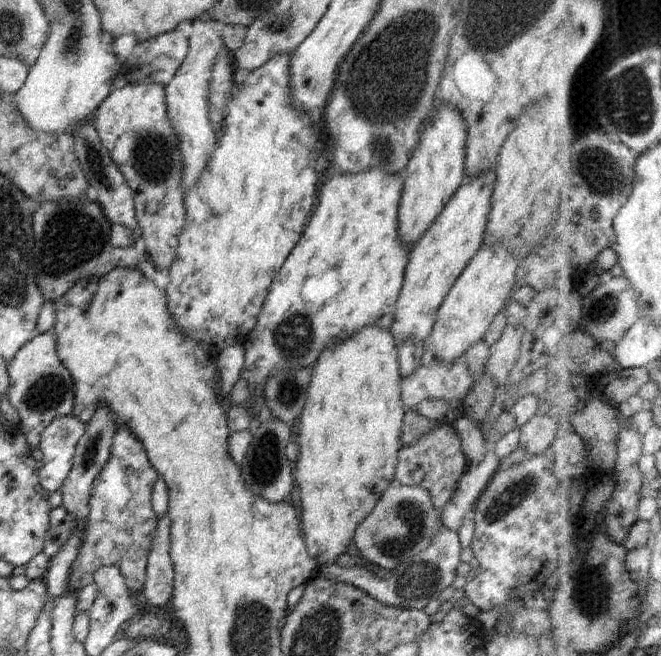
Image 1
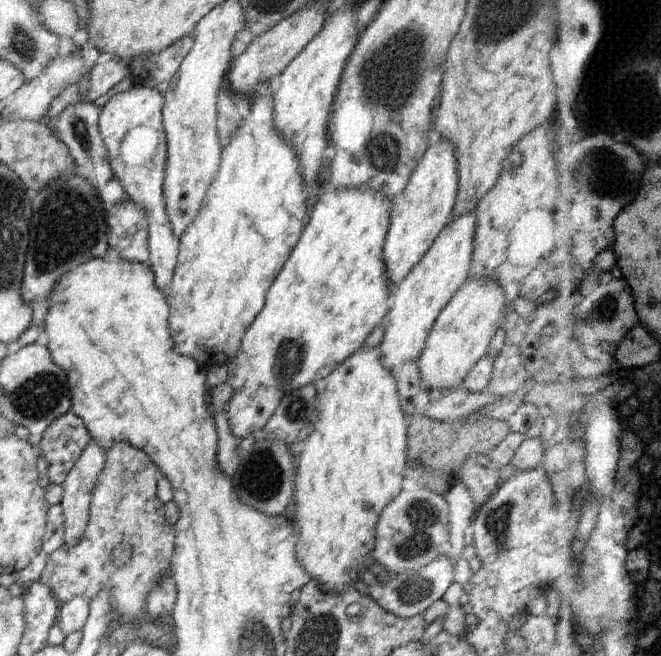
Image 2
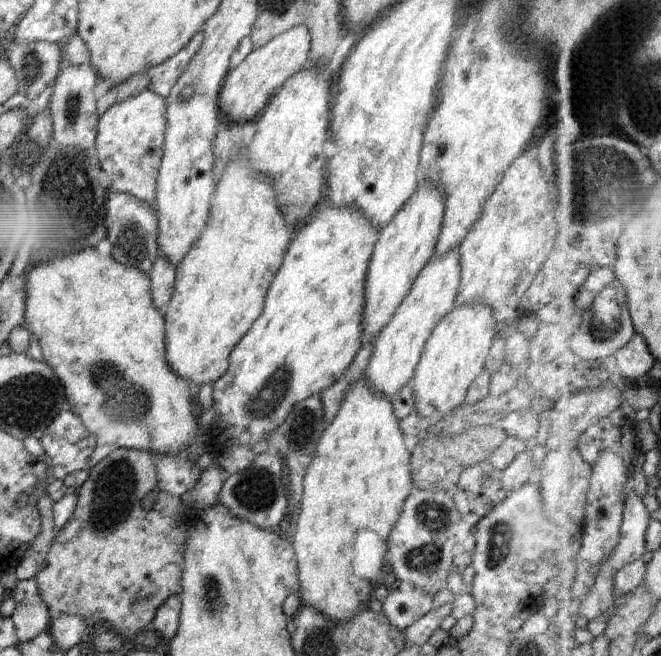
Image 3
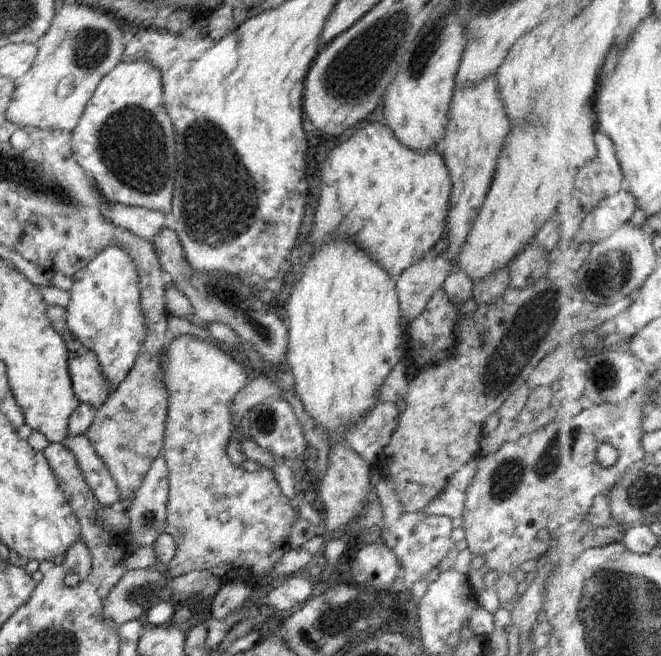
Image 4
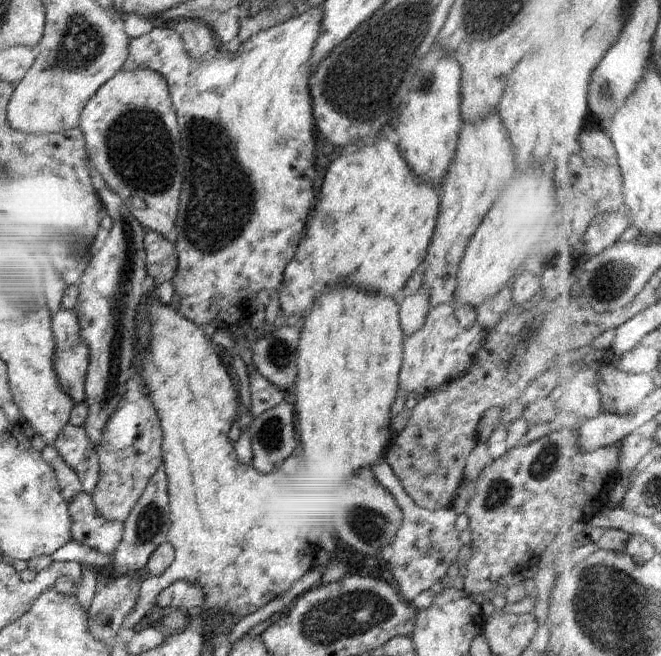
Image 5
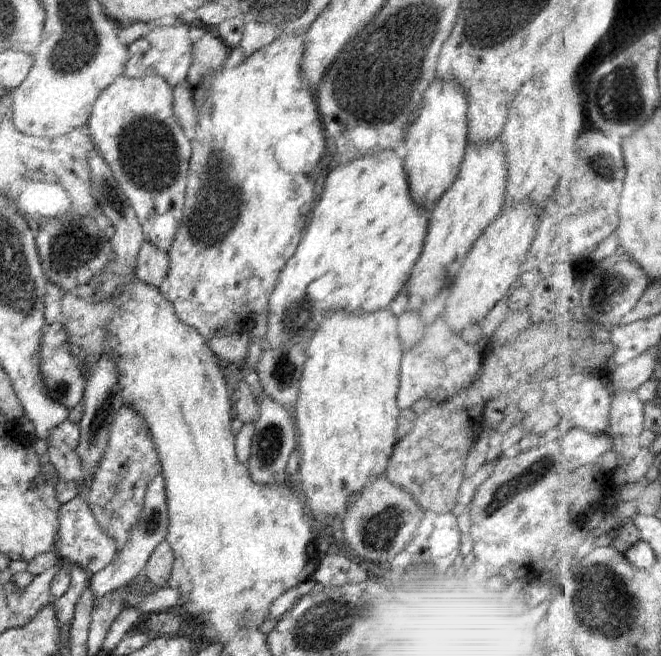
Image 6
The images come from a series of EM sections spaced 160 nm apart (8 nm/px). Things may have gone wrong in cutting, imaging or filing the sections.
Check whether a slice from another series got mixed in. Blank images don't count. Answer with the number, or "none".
none

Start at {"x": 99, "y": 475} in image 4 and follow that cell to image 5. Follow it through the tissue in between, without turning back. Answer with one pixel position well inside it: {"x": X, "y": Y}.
{"x": 72, "y": 443}

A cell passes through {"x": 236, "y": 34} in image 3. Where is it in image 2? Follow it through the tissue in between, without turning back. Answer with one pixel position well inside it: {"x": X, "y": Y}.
{"x": 190, "y": 112}

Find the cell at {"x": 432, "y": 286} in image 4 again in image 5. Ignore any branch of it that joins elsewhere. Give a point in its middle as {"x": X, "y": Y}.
{"x": 413, "y": 311}

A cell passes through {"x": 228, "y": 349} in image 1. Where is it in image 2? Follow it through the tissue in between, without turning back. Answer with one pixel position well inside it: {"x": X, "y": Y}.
{"x": 228, "y": 458}

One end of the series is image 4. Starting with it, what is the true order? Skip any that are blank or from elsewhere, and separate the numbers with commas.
4, 5, 6, 1, 2, 3

